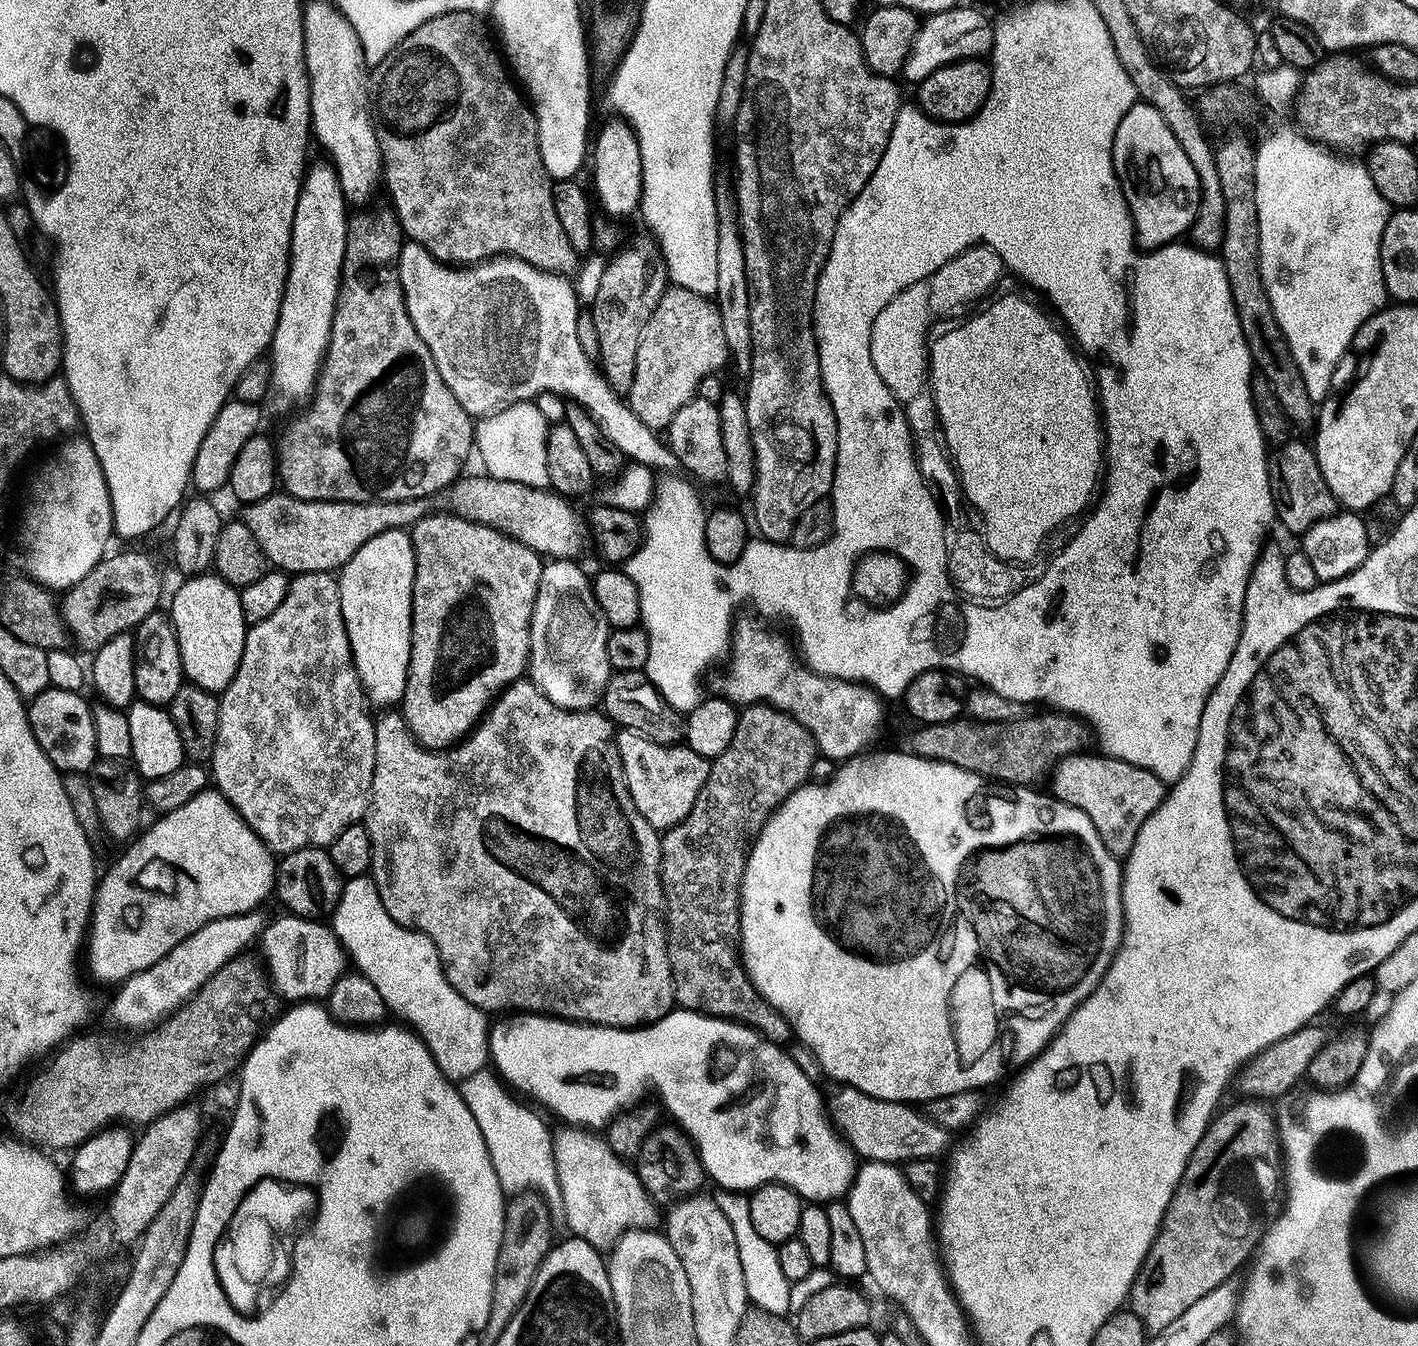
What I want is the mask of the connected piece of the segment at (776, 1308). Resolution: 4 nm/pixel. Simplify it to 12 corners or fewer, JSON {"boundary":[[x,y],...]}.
{"boundary":[[745,1193],[713,1200],[734,1231],[749,1301],[785,1317],[791,1284]]}

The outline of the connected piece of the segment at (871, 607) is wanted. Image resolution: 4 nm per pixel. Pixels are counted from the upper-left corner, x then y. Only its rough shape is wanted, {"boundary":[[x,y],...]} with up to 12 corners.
{"boundary":[[882,546],[848,564],[842,614],[892,612],[912,592],[916,564]]}

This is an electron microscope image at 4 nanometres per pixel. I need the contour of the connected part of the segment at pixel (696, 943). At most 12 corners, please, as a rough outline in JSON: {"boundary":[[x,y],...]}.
{"boundary":[[750,704],[660,838],[674,1001],[771,1044],[740,947],[750,842],[816,740]]}

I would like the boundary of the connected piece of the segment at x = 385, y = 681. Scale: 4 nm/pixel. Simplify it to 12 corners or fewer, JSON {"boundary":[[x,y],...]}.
{"boundary":[[371,537],[338,572],[367,703],[404,699],[416,555]]}

